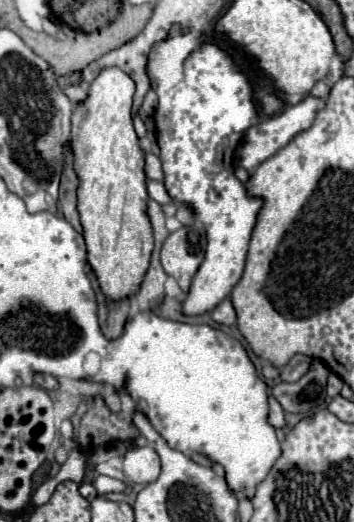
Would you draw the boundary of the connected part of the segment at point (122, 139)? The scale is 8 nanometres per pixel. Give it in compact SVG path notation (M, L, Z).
M104 69L90 85L90 95L86 101L74 105L72 113L72 135L70 143L74 149L74 169L78 173L78 213L84 227L84 241L88 247L88 265L94 269L102 293L110 301L120 301L138 291L144 273L150 263L150 253L154 245L152 225L146 215L148 191L144 175L144 151L138 145L134 133L130 109L134 95L134 81L120 69Z

